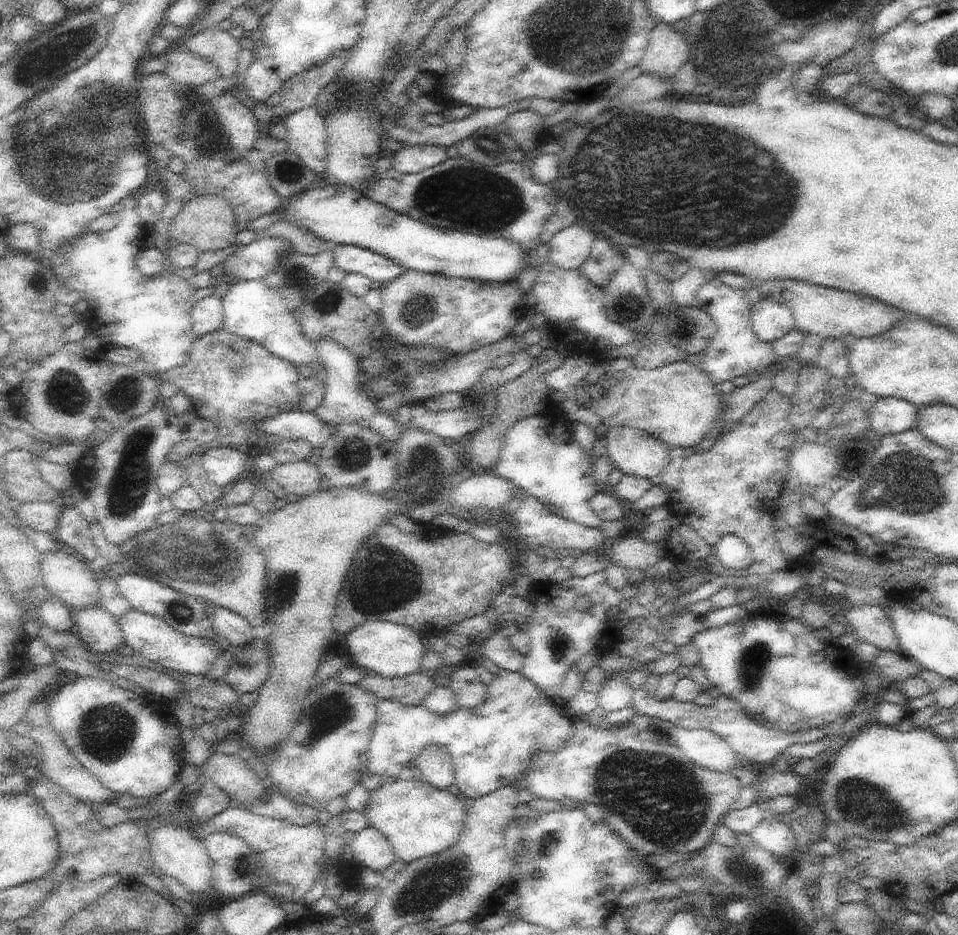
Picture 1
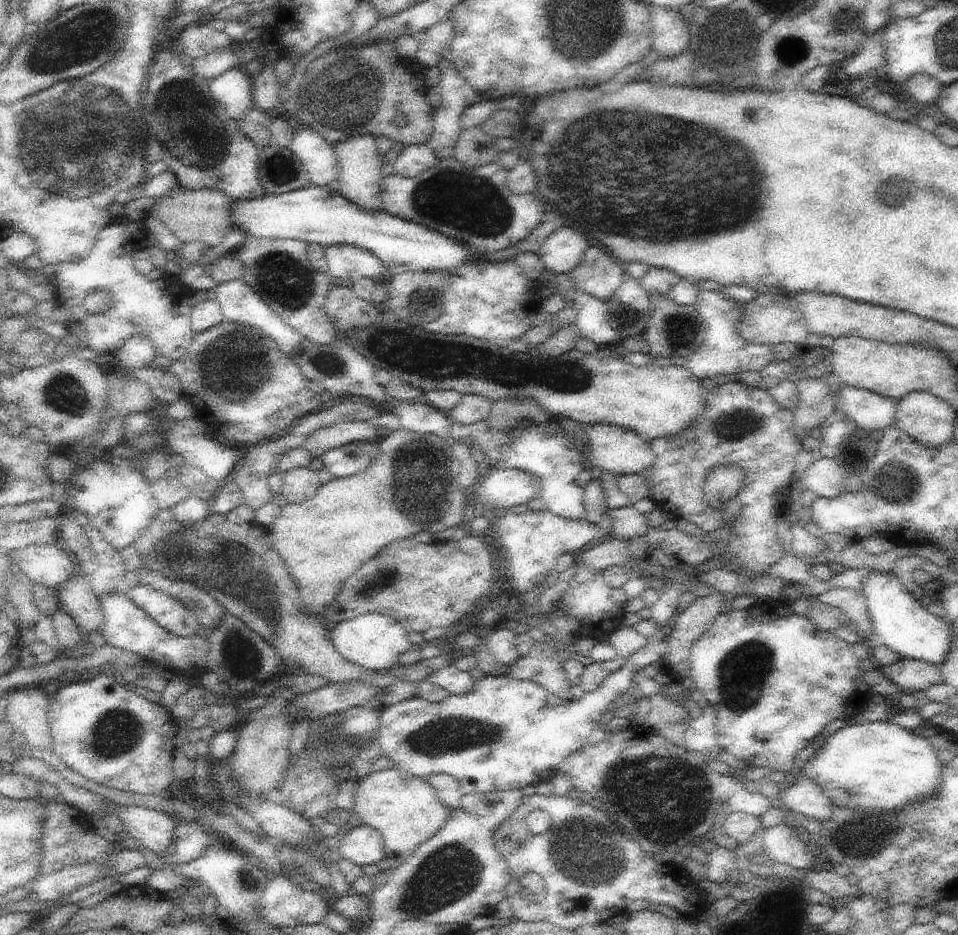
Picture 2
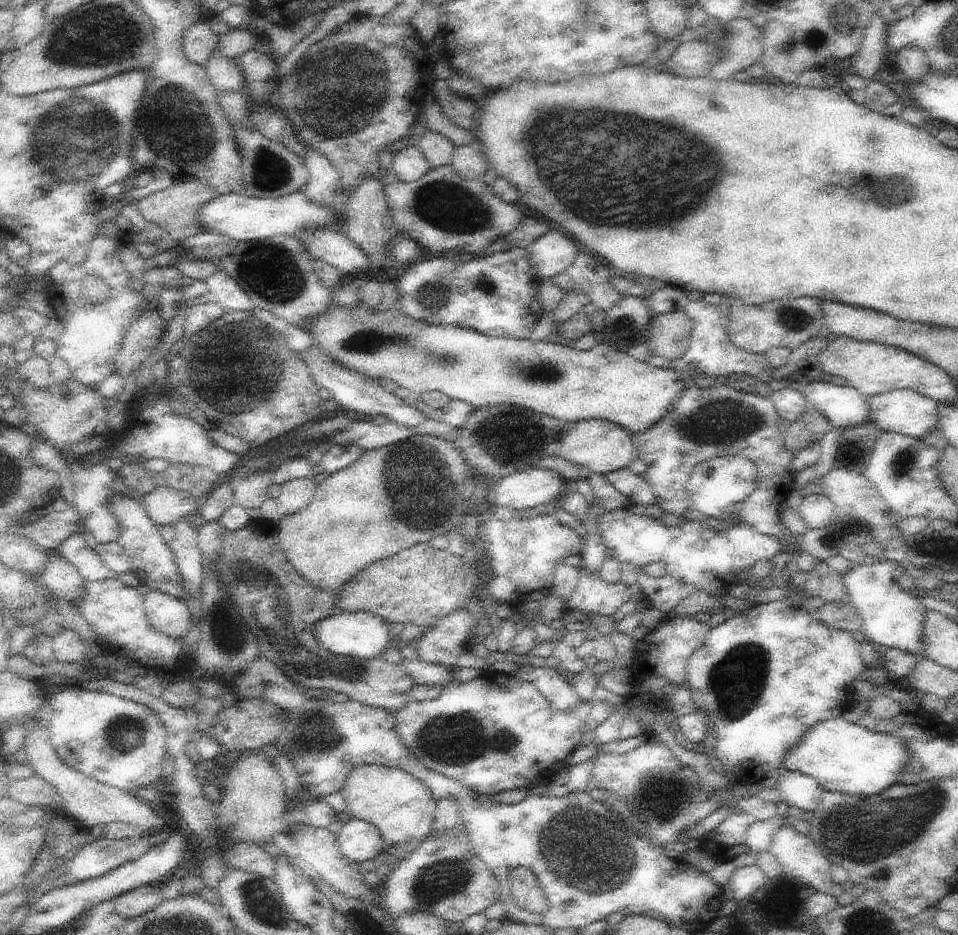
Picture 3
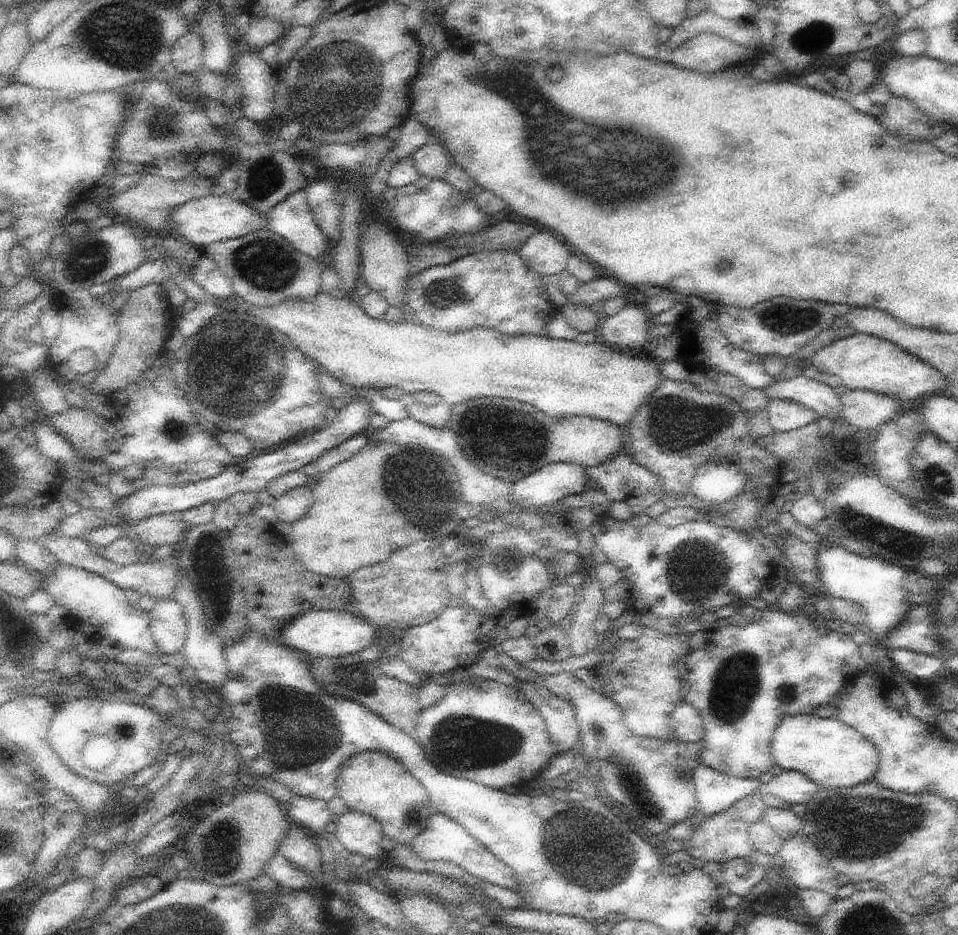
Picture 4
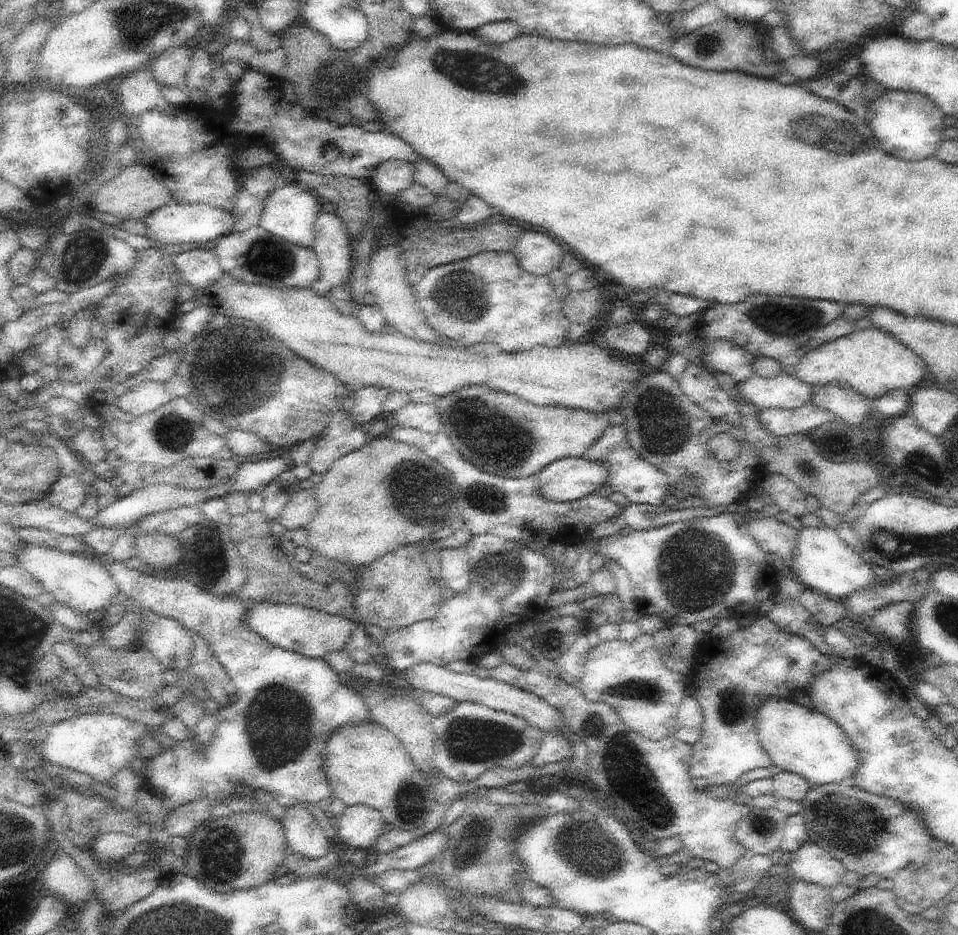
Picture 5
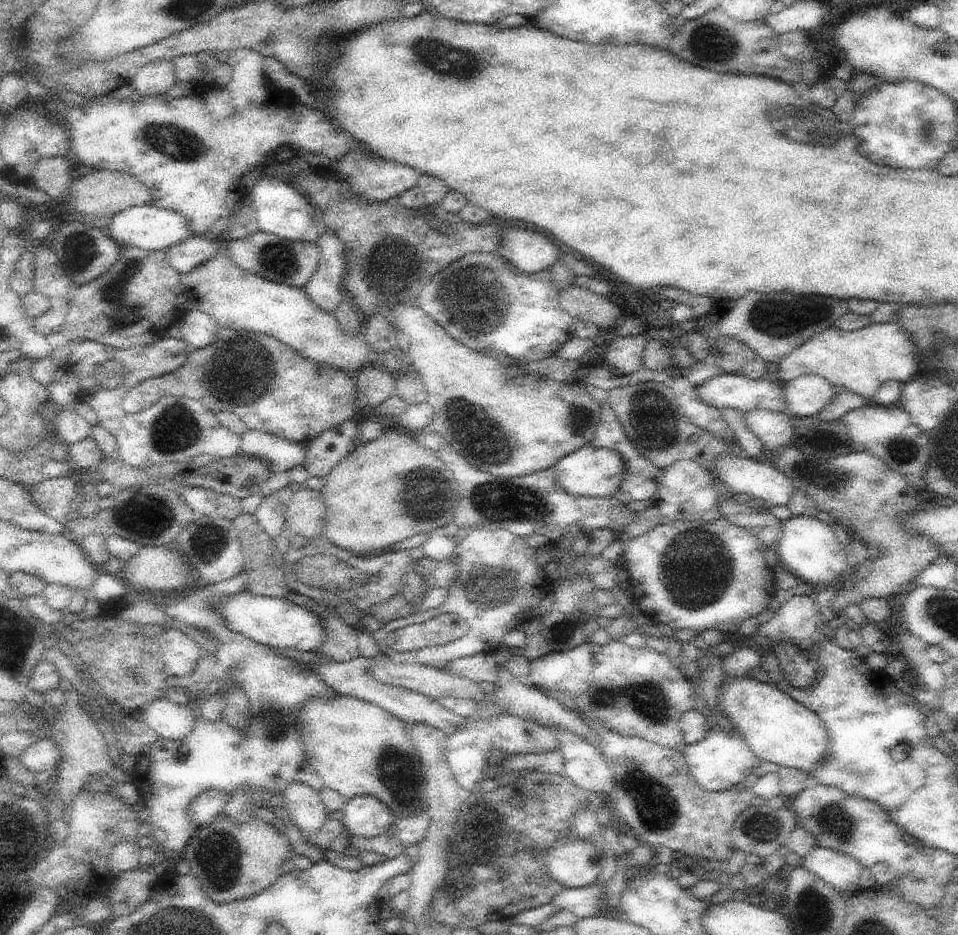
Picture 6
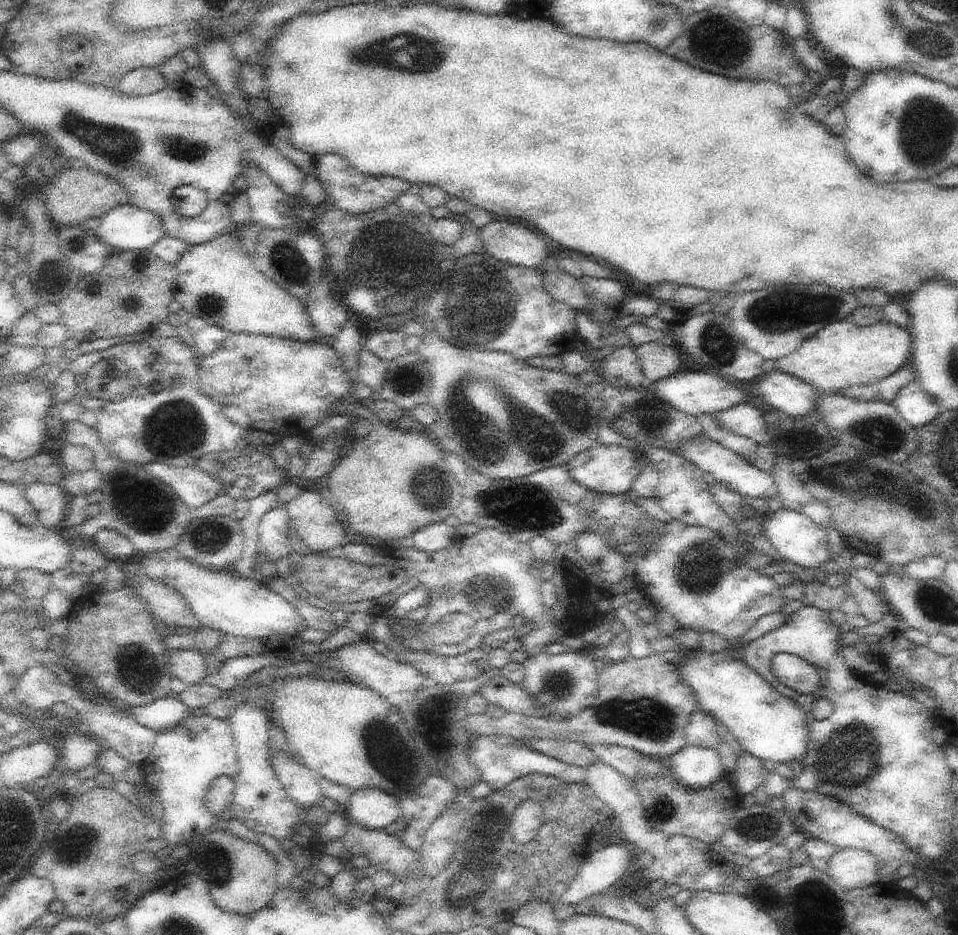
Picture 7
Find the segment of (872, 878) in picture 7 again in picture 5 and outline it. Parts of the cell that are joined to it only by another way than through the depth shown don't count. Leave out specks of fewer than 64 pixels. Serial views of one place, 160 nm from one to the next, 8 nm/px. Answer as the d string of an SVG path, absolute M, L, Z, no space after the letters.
M809 841L796 850L796 857L788 868L792 868L790 873L794 879L812 882L830 890L836 887L849 871L842 862Z

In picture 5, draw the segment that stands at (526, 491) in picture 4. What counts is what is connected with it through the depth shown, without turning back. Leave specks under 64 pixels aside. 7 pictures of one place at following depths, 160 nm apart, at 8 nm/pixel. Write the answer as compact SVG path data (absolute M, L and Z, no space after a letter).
M568 457L536 475L538 492L554 502L575 502L608 483L608 468L586 458Z

